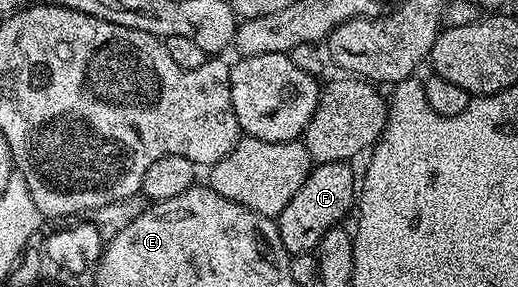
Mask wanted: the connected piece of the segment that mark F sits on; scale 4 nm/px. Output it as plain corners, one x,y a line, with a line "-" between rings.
350,162
321,163
312,166
305,177
301,189
293,193
293,201
281,209
277,216
281,245
285,245
288,255
310,255
318,248
321,237
344,222
347,214
352,214
357,203
357,171

